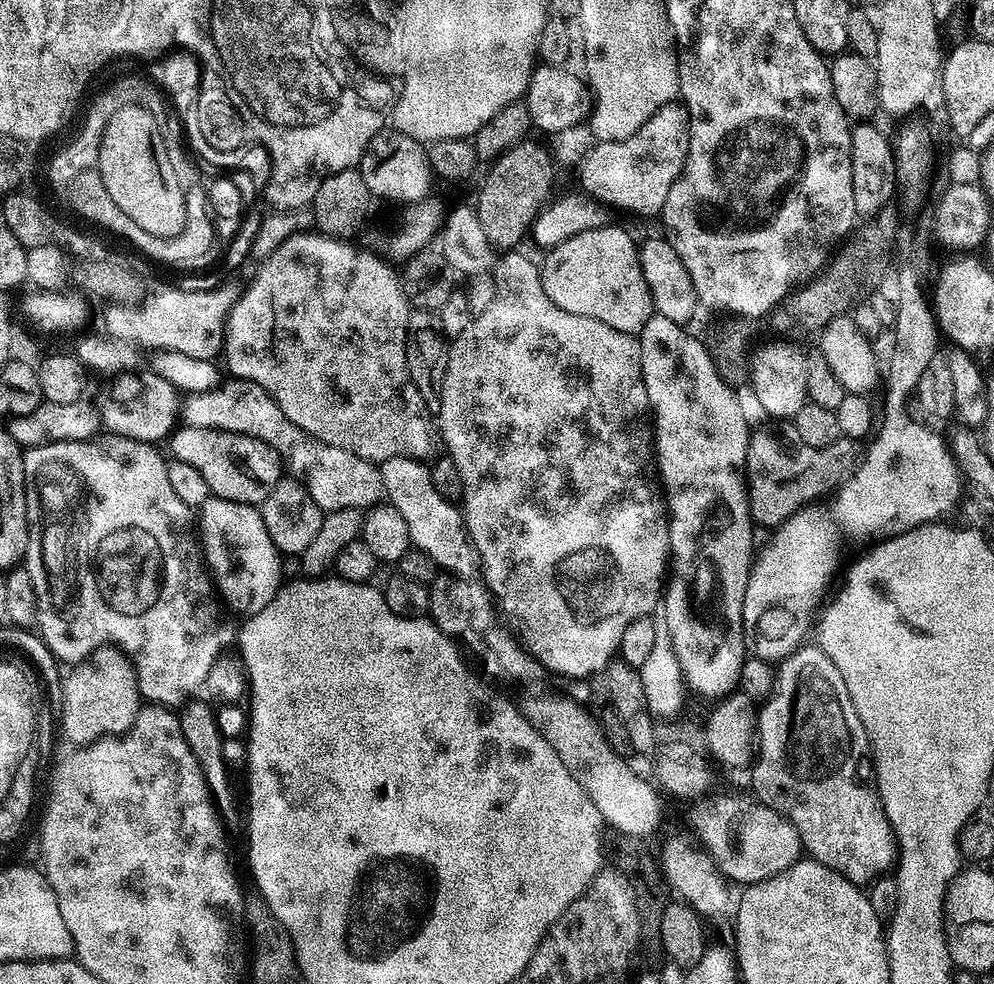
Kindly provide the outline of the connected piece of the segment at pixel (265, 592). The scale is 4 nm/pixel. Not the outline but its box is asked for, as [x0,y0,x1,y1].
[198,495,282,618]

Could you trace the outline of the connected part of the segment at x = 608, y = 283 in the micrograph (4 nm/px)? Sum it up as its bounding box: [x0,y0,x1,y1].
[540,228,654,336]

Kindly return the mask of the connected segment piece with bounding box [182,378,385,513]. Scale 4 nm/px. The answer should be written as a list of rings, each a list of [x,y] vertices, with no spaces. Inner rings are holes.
[[[232,378],[210,392],[191,393],[183,403],[182,420],[190,428],[213,428],[266,442],[280,456],[287,475],[304,485],[323,513],[347,508],[367,510],[385,499],[384,483],[377,465],[358,458],[358,454],[315,440],[282,414],[278,402],[274,402],[262,386],[249,380]]]

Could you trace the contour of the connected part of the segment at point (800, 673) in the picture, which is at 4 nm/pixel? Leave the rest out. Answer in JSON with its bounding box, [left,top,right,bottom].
[751,646,898,886]

